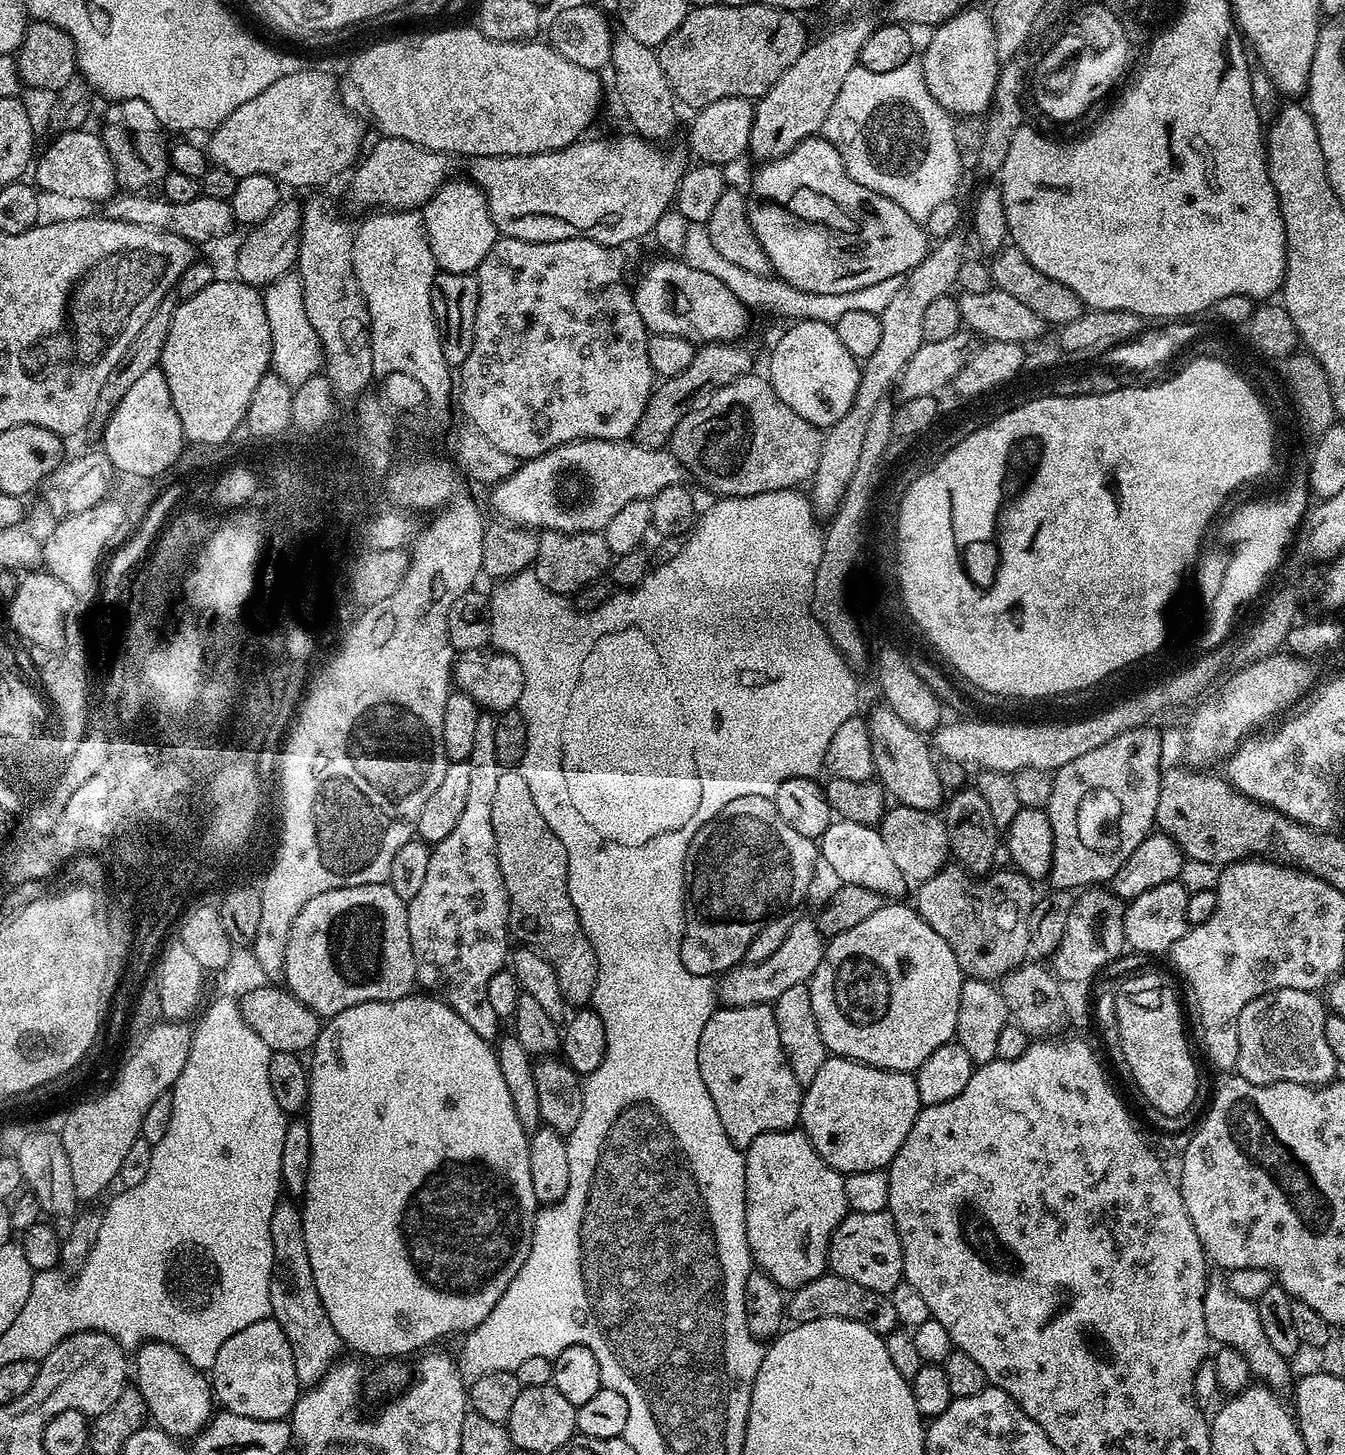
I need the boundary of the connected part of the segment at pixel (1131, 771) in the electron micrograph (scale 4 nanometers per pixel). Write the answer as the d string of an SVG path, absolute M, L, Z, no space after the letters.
M1141 726L1137 728L1126 729L1120 732L1116 737L1110 738L1102 746L1097 749L1089 750L1080 758L1066 763L1055 770L1052 778L1052 793L1050 794L1050 802L1047 806L1048 817L1050 818L1050 826L1054 830L1054 854L1052 855L1052 868L1048 872L1047 883L1052 883L1051 887L1056 890L1083 890L1089 886L1099 885L1101 882L1111 882L1118 874L1118 870L1122 870L1122 866L1126 862L1126 858L1130 858L1130 854L1134 854L1134 850L1138 850L1140 843L1145 840L1153 831L1156 823L1156 811L1158 810L1158 794L1160 793L1160 773L1162 771L1162 763L1160 764L1160 736L1152 729L1152 726Z

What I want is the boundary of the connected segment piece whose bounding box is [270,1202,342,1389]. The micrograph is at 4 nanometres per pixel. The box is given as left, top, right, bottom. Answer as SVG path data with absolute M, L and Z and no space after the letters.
M277 1203L274 1214L270 1218L270 1238L274 1246L274 1266L270 1274L270 1302L272 1316L282 1326L286 1338L292 1343L292 1352L296 1355L296 1373L298 1382L305 1389L315 1388L337 1363L342 1341L338 1330L330 1322L330 1314L326 1314L326 1306L322 1306L322 1298L318 1298L318 1290L314 1286L314 1274L310 1270L310 1254L306 1254L306 1238L300 1217L301 1209L292 1204Z

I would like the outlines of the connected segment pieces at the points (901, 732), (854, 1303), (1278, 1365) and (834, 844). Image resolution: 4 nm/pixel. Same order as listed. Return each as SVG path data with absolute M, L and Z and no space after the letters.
M880 706L870 715L870 731L874 737L875 775L889 797L896 804L905 804L914 810L936 812L945 803L946 789L938 778L937 761L929 741L920 732L898 718L887 706Z
M835 1274L819 1276L810 1282L806 1282L802 1287L795 1289L787 1297L786 1316L789 1321L796 1324L814 1322L822 1318L874 1322L877 1334L885 1338L891 1332L897 1331L900 1324L898 1314L894 1314L894 1302L891 1295L881 1294L874 1290L866 1290L866 1286L858 1286L858 1282L850 1282L850 1278L842 1278Z
M1209 1279L1208 1289L1204 1292L1204 1317L1209 1337L1217 1345L1234 1349L1248 1363L1251 1375L1256 1380L1260 1379L1257 1381L1263 1382L1277 1394L1283 1393L1282 1390L1288 1383L1288 1387L1293 1383L1293 1369L1286 1357L1278 1354L1274 1346L1270 1346L1270 1338L1266 1338L1262 1330L1262 1318L1258 1318L1255 1303L1234 1294L1223 1279Z
M833 819L831 826L818 837L818 852L840 884L862 886L885 898L903 897L900 895L910 888L902 870L898 870L898 865L894 863L894 857L890 855L886 842L882 842L879 827L859 824L853 820Z

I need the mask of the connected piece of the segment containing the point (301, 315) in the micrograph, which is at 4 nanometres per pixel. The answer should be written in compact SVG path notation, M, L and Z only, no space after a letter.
M289 274L278 278L263 289L262 295L272 335L271 367L287 384L298 386L317 375L324 362L324 350L318 334L314 326L310 326L310 318L306 318L304 287L300 284L299 275Z

